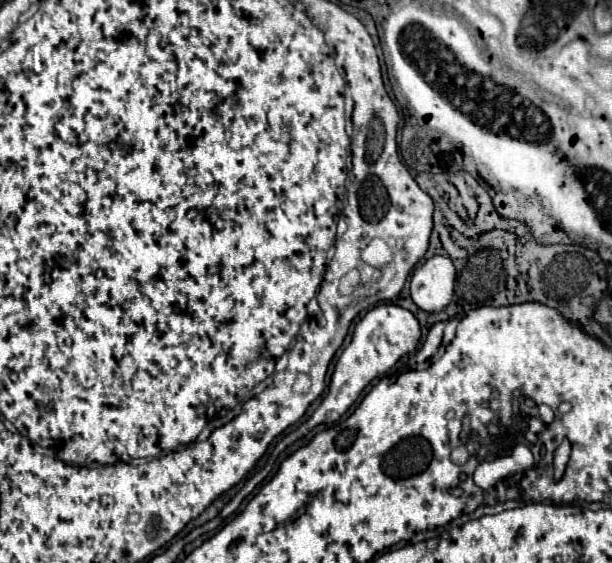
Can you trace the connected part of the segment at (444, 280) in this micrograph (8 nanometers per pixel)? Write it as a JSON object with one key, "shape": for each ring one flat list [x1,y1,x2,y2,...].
{"shape":[[436,255,428,259,414,271,410,279,412,301,426,313,444,311,454,295,454,279,456,269,450,257]]}

